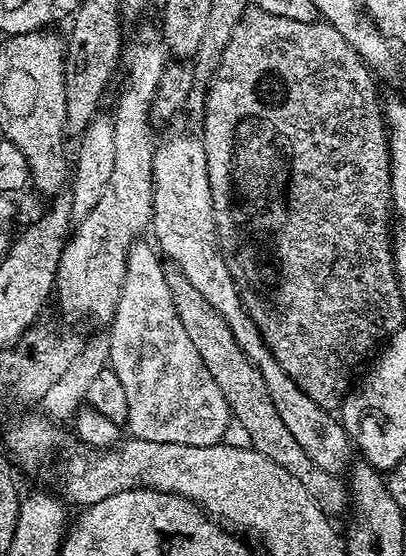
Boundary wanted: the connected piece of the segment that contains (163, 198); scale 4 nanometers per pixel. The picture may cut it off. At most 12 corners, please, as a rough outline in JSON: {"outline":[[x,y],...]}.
{"outline":[[199,135],[156,144],[150,232],[226,318],[286,430],[343,477],[354,445],[282,370],[222,251]]}

